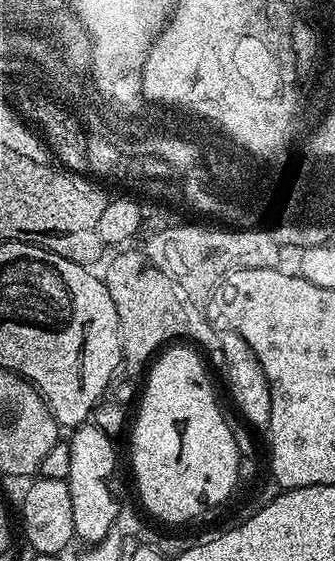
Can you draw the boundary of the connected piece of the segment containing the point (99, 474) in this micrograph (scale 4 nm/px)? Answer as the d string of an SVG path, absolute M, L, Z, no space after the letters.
M87 421L81 427L73 428L72 437L69 436L70 452L72 453L72 463L70 465L69 485L72 493L72 525L74 534L79 540L83 539L83 544L89 545L99 543L107 533L114 530L114 522L120 508L120 501L114 496L114 491L110 488L110 478L114 475L114 443L111 436L105 435L93 422Z

